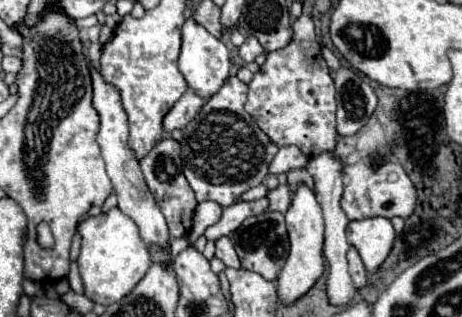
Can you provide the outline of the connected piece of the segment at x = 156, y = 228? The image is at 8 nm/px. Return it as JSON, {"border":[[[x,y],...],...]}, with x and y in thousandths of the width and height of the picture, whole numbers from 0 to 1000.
{"border":[[[193,208],[193,221],[197,221],[197,252],[201,252],[201,341],[210,347],[210,360],[219,372],[219,404],[214,404],[214,423],[210,423],[210,454],[219,467],[219,492],[223,492],[227,524],[232,524],[232,555],[240,562],[249,612],[258,625],[258,662],[266,675],[275,675],[301,713],[305,751],[318,763],[318,776],[344,770],[357,789],[366,789],[366,726],[361,726],[357,688],[353,688],[353,675],[348,675],[331,612],[318,593],[310,543],[301,530],[301,505],[292,498],[292,479],[284,473],[284,461],[275,448],[275,435],[279,435],[279,391],[275,391],[275,360],[271,360],[266,328],[262,328],[258,284],[245,265],[236,265],[219,240],[214,221],[206,221],[197,208]]]}

